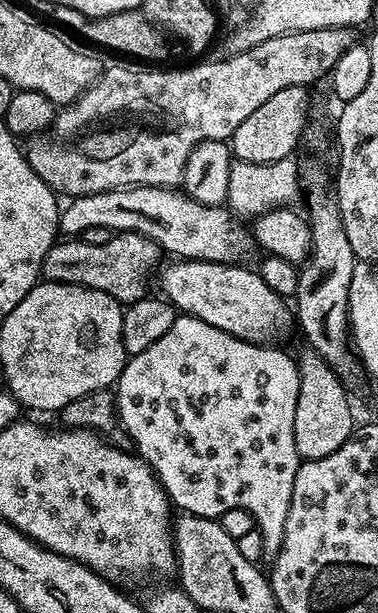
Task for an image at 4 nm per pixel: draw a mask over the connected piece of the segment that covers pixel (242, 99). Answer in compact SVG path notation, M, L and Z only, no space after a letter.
M354 27L287 33L281 37L269 38L268 41L261 42L260 45L253 46L252 49L247 49L244 52L228 55L227 60L211 60L208 64L195 64L192 68L167 68L164 72L159 68L151 68L155 66L144 66L139 62L123 62L127 64L115 64L112 68L104 67L91 87L86 88L74 102L66 105L62 110L56 111L55 123L46 132L38 133L26 141L25 155L27 161L31 169L47 185L57 194L63 195L64 192L64 197L67 198L97 194L98 192L111 192L114 188L136 188L137 186L174 188L182 185L185 162L196 146L206 144L208 140L230 141L231 135L237 130L237 126L241 126L241 122L245 122L245 118L249 118L249 114L253 114L253 110L257 110L257 106L261 106L261 102L267 101L272 94L277 94L277 90L285 90L285 86L297 86L298 84L311 86L314 80L319 80L322 76L324 79L333 70L333 66L337 66L337 58L341 58L341 54L345 54L345 50L349 50L357 43L355 34L357 32Z

